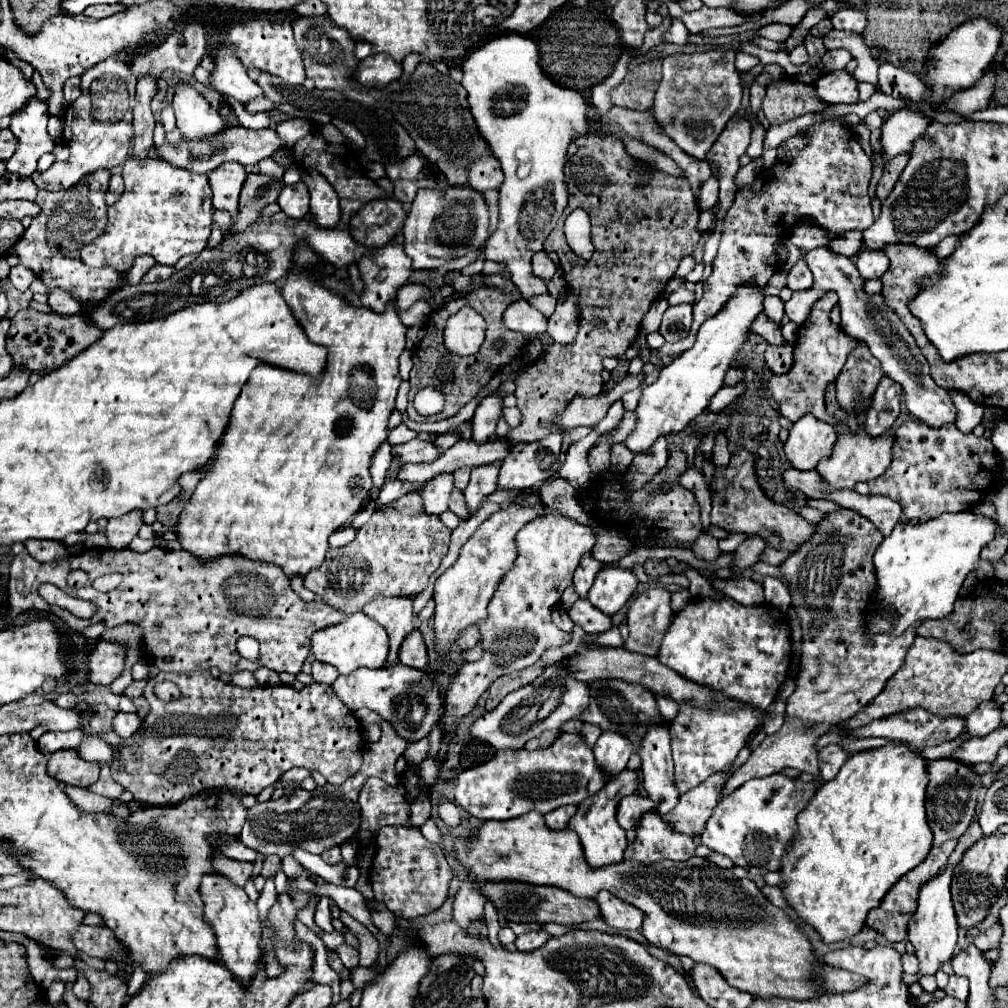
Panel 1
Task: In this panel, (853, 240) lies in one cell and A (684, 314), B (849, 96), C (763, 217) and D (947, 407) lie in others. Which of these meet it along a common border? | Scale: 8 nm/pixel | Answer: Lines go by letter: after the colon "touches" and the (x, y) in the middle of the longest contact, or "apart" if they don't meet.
A: apart
B: apart
C: touches (851, 229)
D: touches (840, 252)

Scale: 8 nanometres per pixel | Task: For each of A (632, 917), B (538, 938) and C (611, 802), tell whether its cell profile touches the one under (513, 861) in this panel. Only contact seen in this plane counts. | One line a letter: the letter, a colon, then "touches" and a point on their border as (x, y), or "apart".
A: touches (625, 901)
B: apart
C: touches (585, 858)

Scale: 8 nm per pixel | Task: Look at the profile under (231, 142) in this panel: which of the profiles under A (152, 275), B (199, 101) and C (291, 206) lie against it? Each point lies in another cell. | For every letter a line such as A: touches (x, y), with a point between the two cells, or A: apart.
A: apart
B: touches (205, 140)
C: apart

